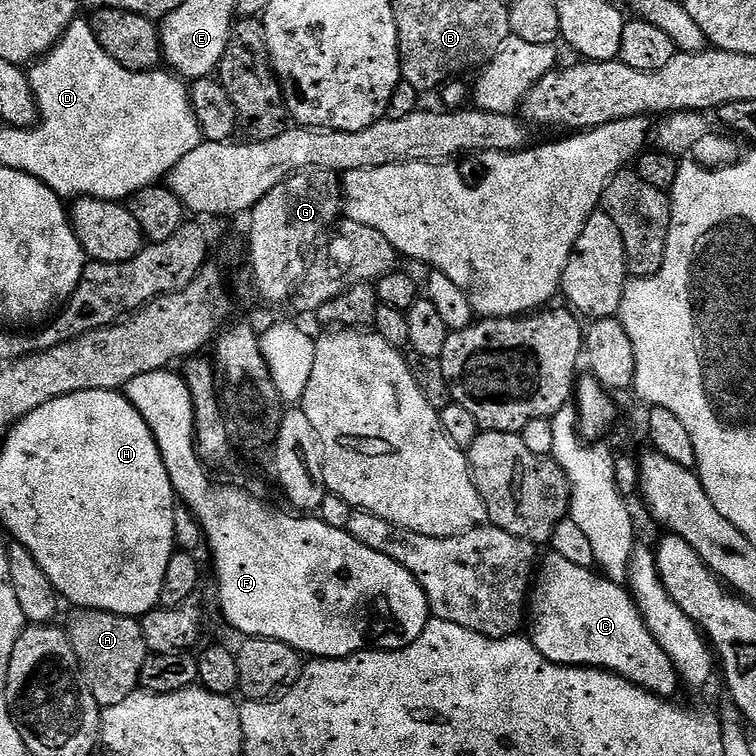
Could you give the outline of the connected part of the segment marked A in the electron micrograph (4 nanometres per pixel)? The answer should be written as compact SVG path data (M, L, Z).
M77 609L66 631L88 688L101 709L124 702L139 689L142 666L150 658L143 625L135 618L96 611Z

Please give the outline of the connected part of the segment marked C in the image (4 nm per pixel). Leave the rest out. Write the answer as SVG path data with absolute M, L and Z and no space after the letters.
M548 554L545 560L543 557L530 592L530 628L531 624L532 645L550 662L573 668L603 668L661 698L675 697L675 692L682 688L680 673L656 640L655 631L632 599L631 591L608 580L599 571L574 566L574 562L566 562L566 558L555 554Z

